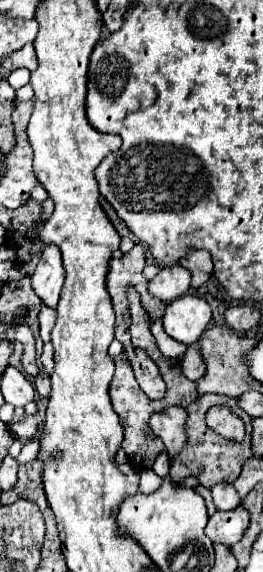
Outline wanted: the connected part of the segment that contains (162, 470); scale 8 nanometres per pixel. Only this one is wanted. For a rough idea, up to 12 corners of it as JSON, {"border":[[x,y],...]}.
{"border":[[167,454],[157,456],[153,470],[165,478],[169,474],[171,462]]}

